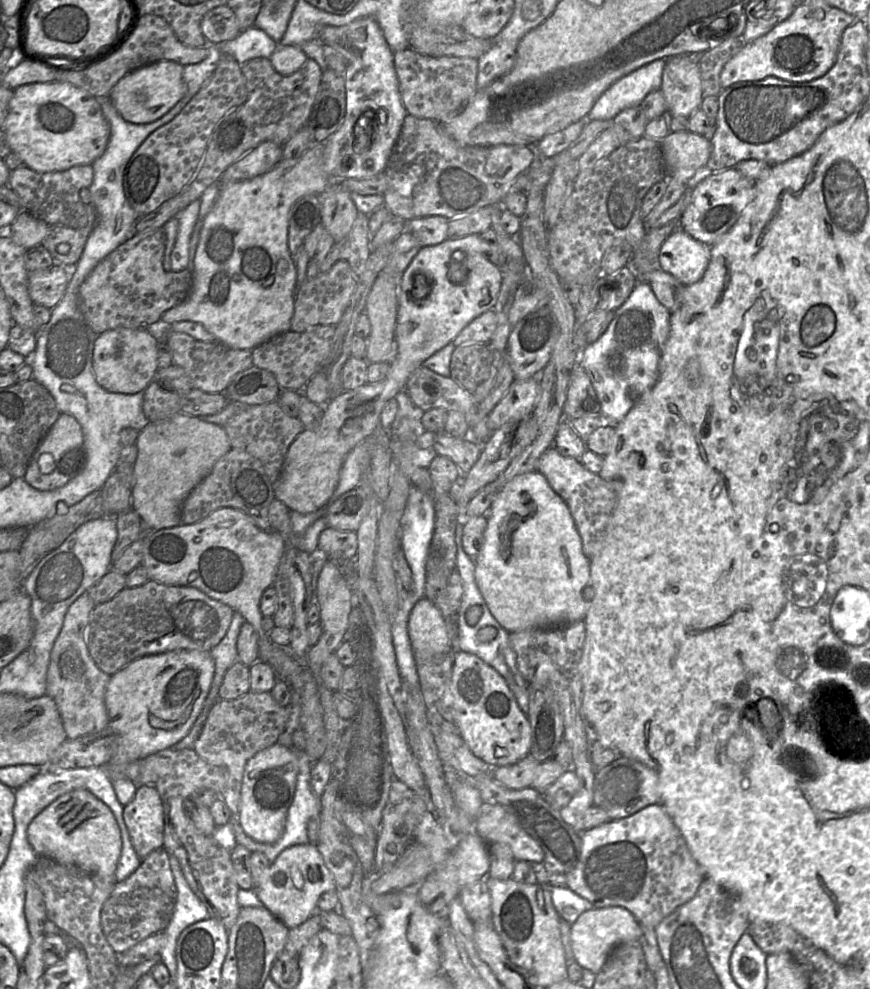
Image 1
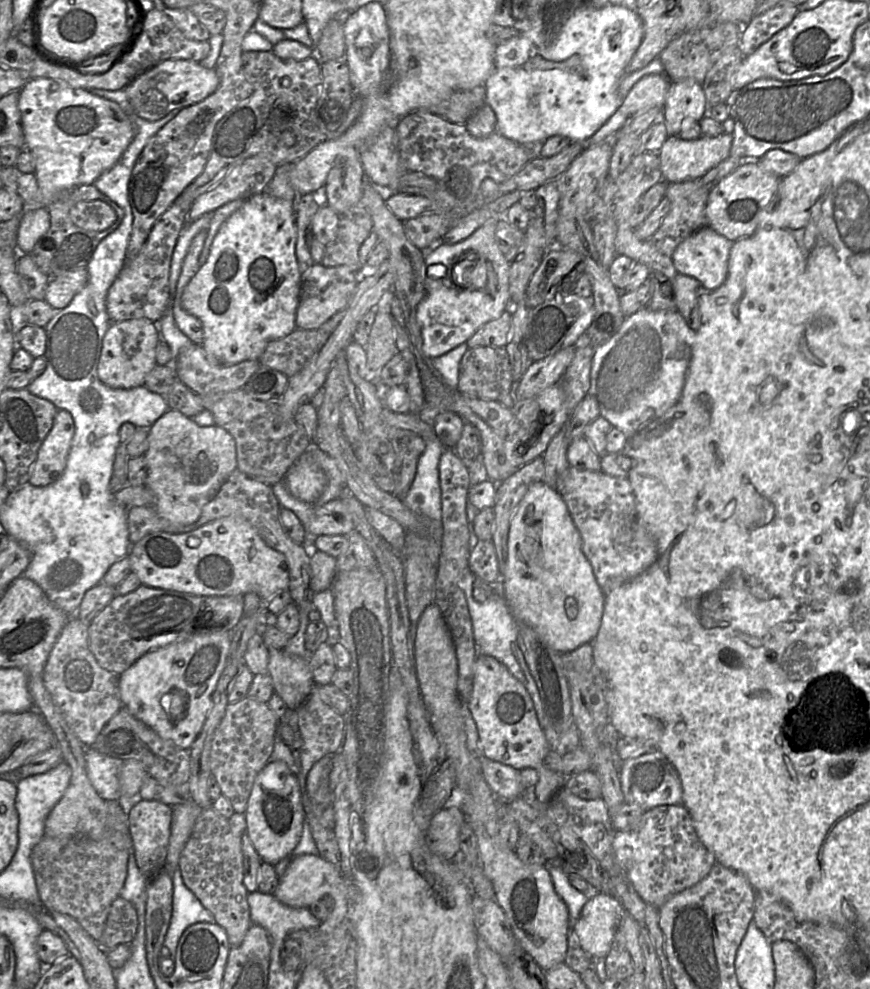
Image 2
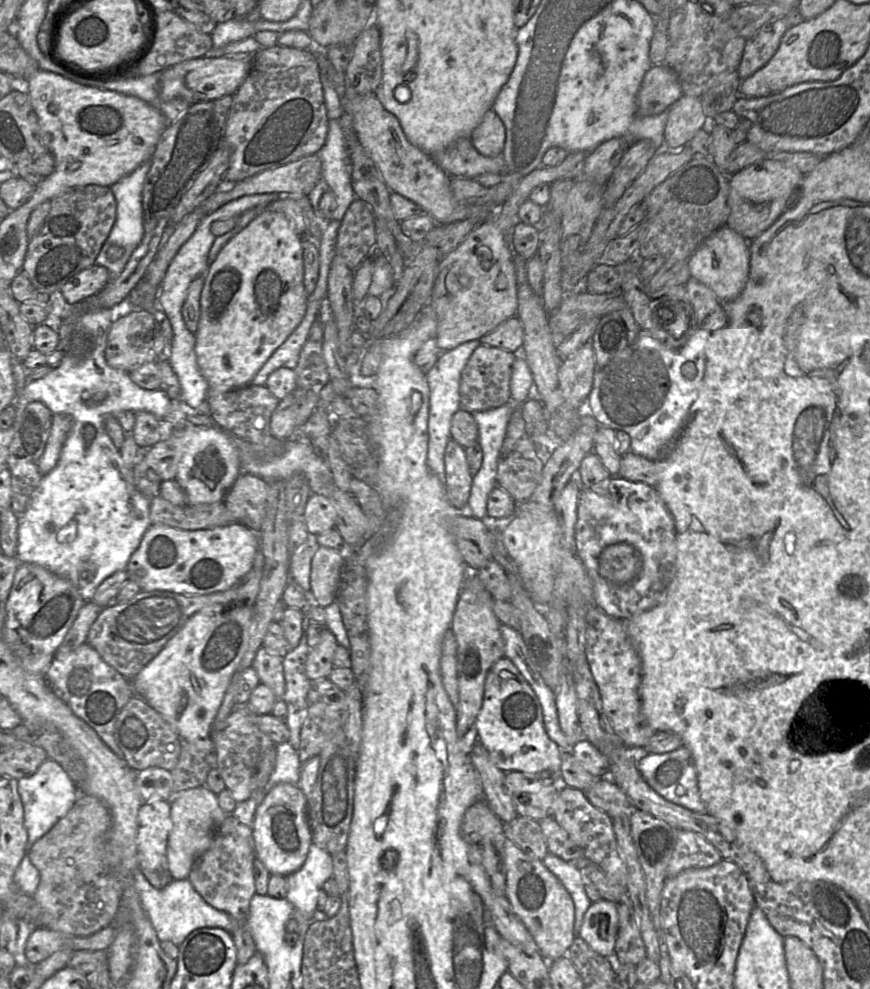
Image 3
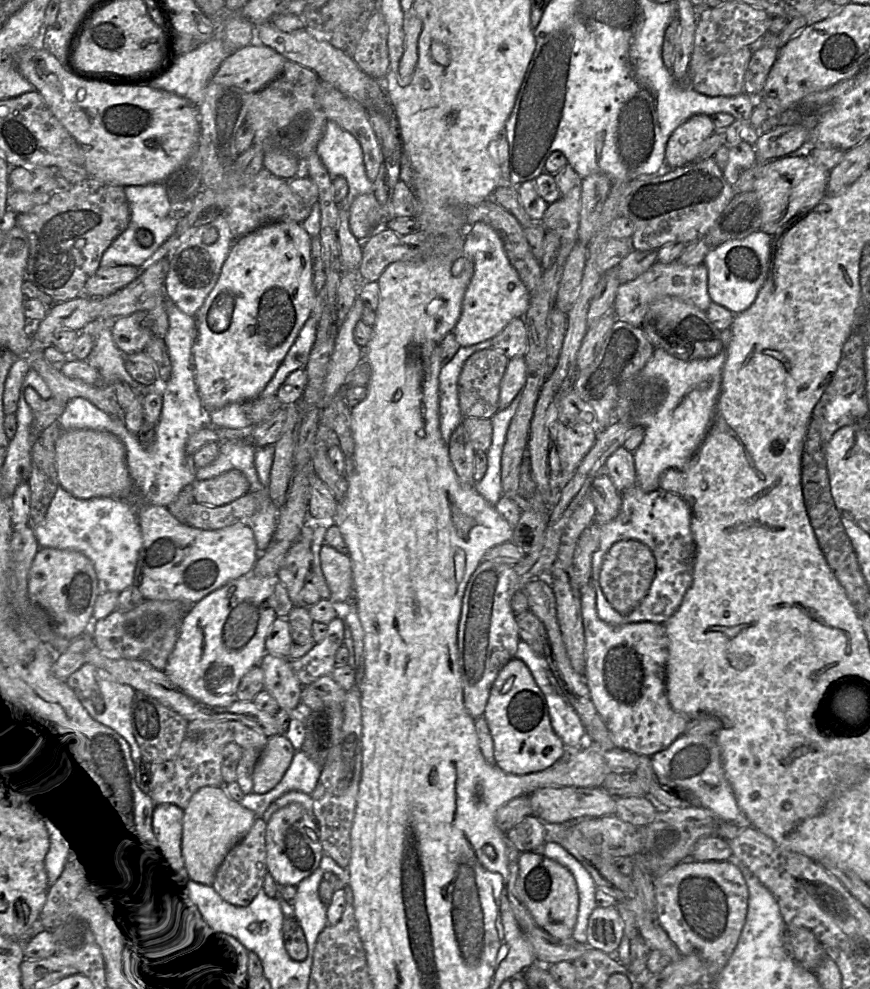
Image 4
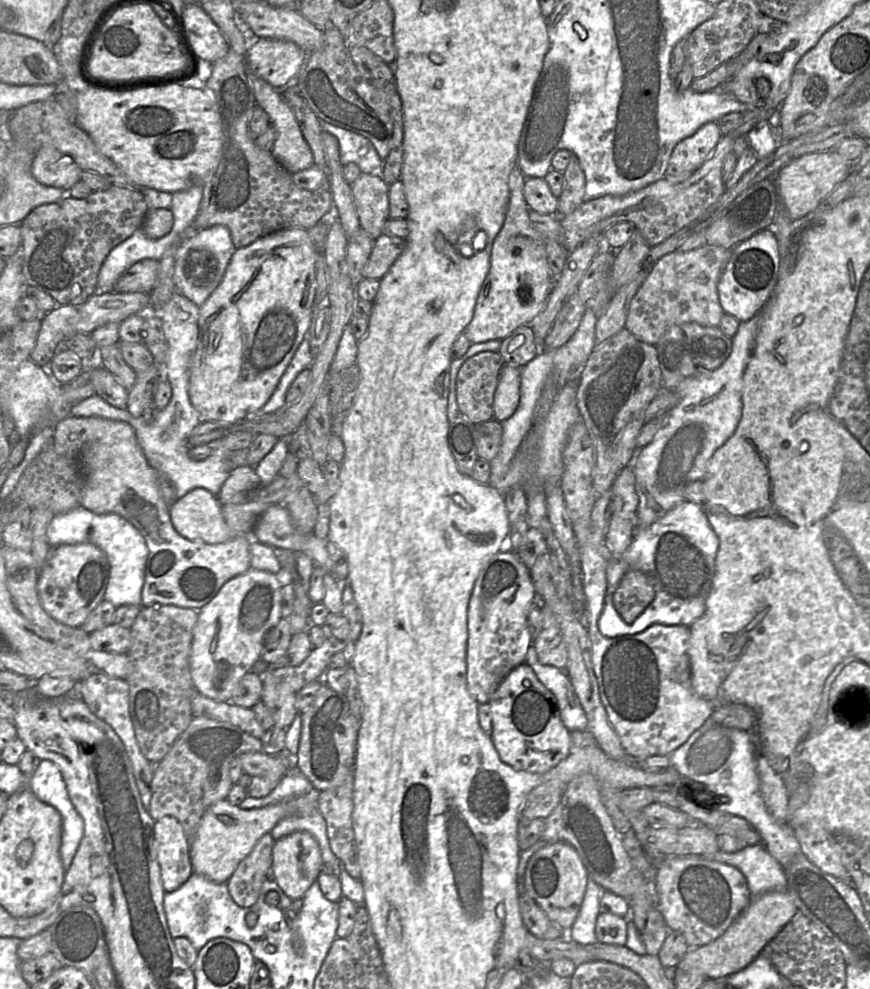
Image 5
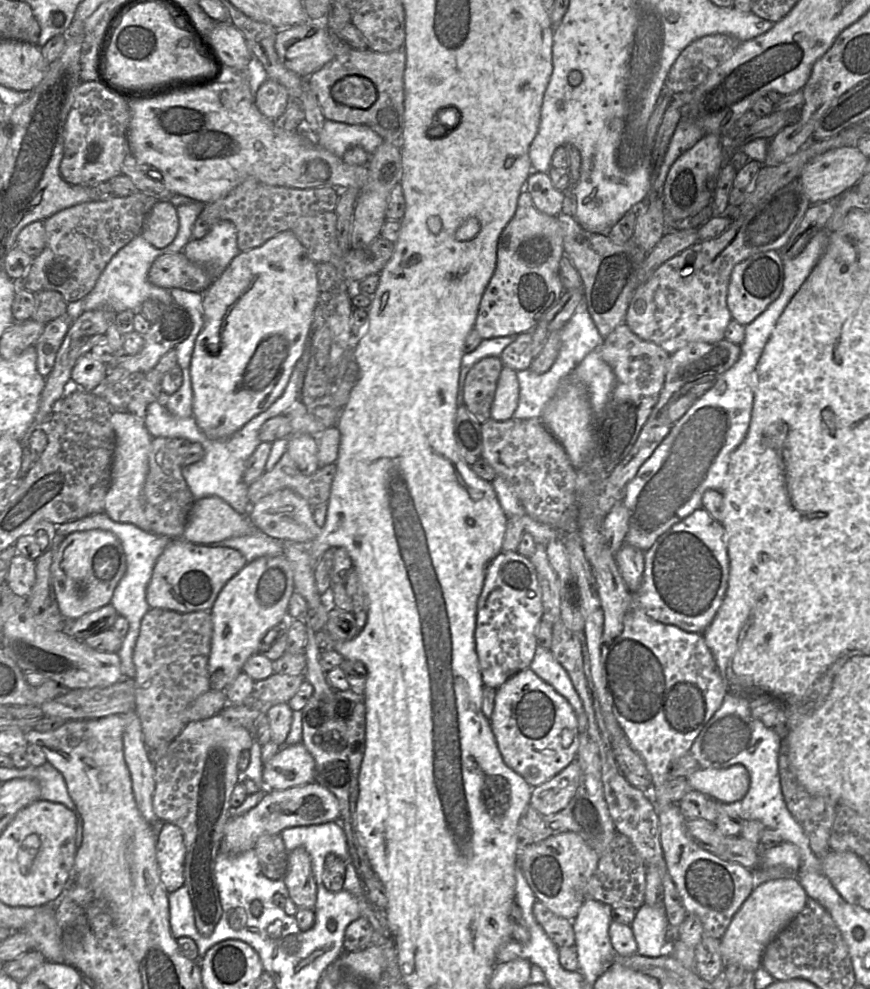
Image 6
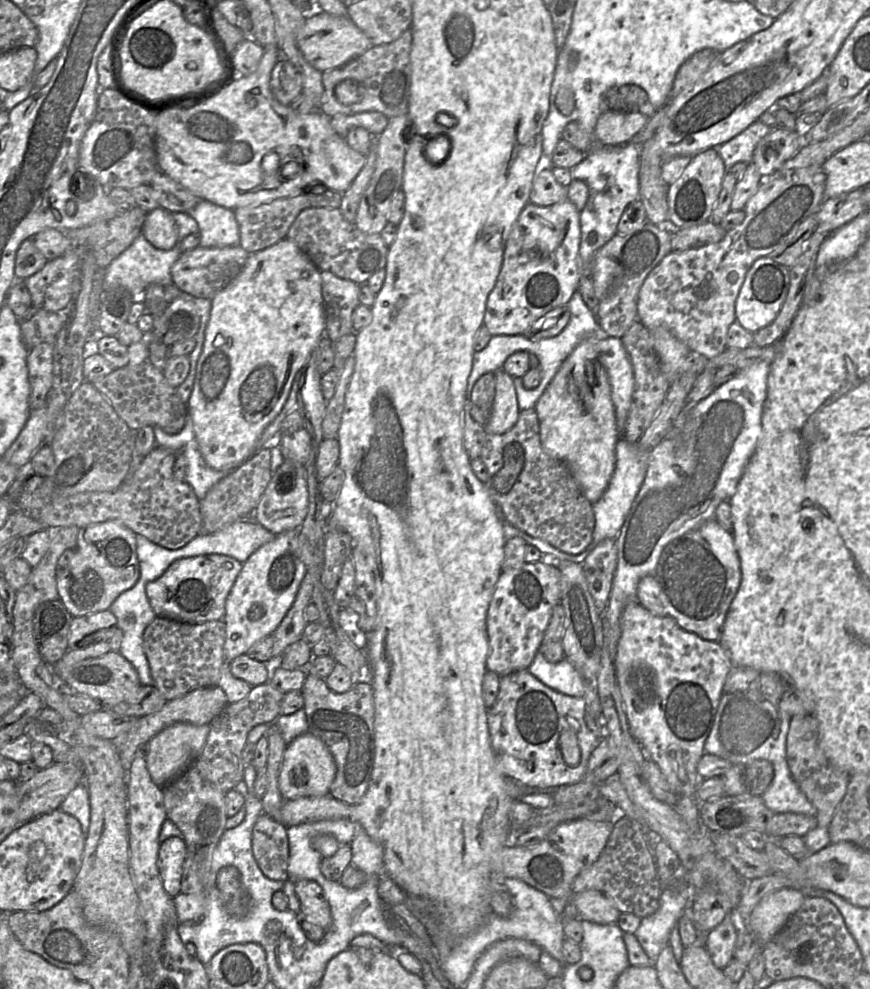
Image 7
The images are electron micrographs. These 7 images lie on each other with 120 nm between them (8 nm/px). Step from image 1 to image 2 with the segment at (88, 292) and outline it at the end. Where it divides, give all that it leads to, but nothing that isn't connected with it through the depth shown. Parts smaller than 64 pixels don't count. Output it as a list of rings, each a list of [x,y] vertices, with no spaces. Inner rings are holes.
[[[193,201],[173,203],[156,221],[138,255],[125,262],[106,297],[110,323],[139,318],[159,322],[166,309],[172,306],[169,289],[171,258],[192,204]]]

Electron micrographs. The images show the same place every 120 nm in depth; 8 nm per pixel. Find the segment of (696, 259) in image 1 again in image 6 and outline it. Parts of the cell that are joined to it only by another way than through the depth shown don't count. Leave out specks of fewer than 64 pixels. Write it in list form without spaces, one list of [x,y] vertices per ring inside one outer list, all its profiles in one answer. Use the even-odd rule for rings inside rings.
[[[778,251],[755,254],[735,265],[731,272],[727,292],[727,306],[732,319],[747,326],[775,301],[784,283],[784,268]]]

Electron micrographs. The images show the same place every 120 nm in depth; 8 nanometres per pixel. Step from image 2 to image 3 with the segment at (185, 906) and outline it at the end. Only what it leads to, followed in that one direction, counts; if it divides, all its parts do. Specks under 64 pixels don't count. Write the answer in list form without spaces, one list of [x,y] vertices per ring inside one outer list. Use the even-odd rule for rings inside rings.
[[[139,868],[133,872],[132,883],[136,888],[142,906],[150,919],[160,942],[170,941],[180,945],[185,938],[199,928],[221,928],[229,933],[235,931],[234,920],[225,912],[209,905],[186,880],[172,880],[163,889],[154,888]]]

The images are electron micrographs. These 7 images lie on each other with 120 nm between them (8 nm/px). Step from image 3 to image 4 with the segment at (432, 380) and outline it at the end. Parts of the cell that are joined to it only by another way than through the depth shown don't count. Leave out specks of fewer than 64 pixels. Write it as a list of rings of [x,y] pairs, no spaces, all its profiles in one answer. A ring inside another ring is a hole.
[[[491,340],[461,346],[439,373],[439,428],[443,441],[449,445],[452,432],[463,418],[458,397],[458,378],[465,361],[474,353],[491,348]]]

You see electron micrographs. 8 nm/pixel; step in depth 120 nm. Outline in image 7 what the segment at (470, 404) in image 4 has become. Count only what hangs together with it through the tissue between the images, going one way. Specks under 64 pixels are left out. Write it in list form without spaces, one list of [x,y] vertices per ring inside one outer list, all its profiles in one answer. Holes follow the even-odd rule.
[[[495,372],[485,373],[478,378],[471,392],[474,420],[485,427],[489,421],[496,391]]]

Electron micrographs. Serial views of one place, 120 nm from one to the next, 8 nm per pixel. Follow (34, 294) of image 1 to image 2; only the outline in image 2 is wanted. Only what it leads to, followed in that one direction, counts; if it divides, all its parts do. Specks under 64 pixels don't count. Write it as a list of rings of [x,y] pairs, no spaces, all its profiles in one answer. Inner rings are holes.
[[[86,267],[68,271],[49,282],[44,300],[55,310],[66,307],[76,294],[86,285],[88,272]]]

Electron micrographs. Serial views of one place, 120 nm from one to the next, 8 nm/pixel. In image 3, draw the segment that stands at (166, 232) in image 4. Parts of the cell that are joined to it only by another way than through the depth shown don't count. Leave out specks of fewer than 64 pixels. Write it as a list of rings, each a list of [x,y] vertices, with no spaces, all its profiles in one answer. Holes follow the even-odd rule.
[[[145,162],[132,173],[120,179],[118,182],[116,182],[110,187],[117,203],[116,222],[107,240],[103,244],[94,265],[105,267],[110,273],[111,280],[114,280],[120,276],[128,260],[130,259],[133,251],[136,249],[136,247],[139,245],[143,238],[144,226],[142,191],[149,168],[150,163]],[[113,245],[122,247],[124,250],[122,256],[117,261],[110,261],[107,257],[108,249]]]

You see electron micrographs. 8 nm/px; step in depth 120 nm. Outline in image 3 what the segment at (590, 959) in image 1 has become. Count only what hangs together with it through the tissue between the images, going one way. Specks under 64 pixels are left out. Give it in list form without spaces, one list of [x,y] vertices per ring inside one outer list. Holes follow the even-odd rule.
[[[606,899],[592,902],[586,911],[579,933],[596,953],[608,957],[614,952],[619,917],[616,906]]]

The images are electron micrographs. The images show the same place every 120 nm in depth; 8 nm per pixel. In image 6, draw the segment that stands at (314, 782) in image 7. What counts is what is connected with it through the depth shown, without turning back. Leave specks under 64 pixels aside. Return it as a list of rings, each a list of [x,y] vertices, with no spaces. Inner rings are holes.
[[[302,742],[282,746],[263,766],[263,782],[268,790],[286,790],[314,782],[315,762]]]

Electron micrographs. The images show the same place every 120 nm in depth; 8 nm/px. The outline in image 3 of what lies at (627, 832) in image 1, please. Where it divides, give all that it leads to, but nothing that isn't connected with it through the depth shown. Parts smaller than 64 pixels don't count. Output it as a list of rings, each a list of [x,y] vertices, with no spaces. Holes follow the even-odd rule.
[[[679,829],[667,866],[667,879],[691,868],[706,868],[722,860],[720,852],[696,832]]]

